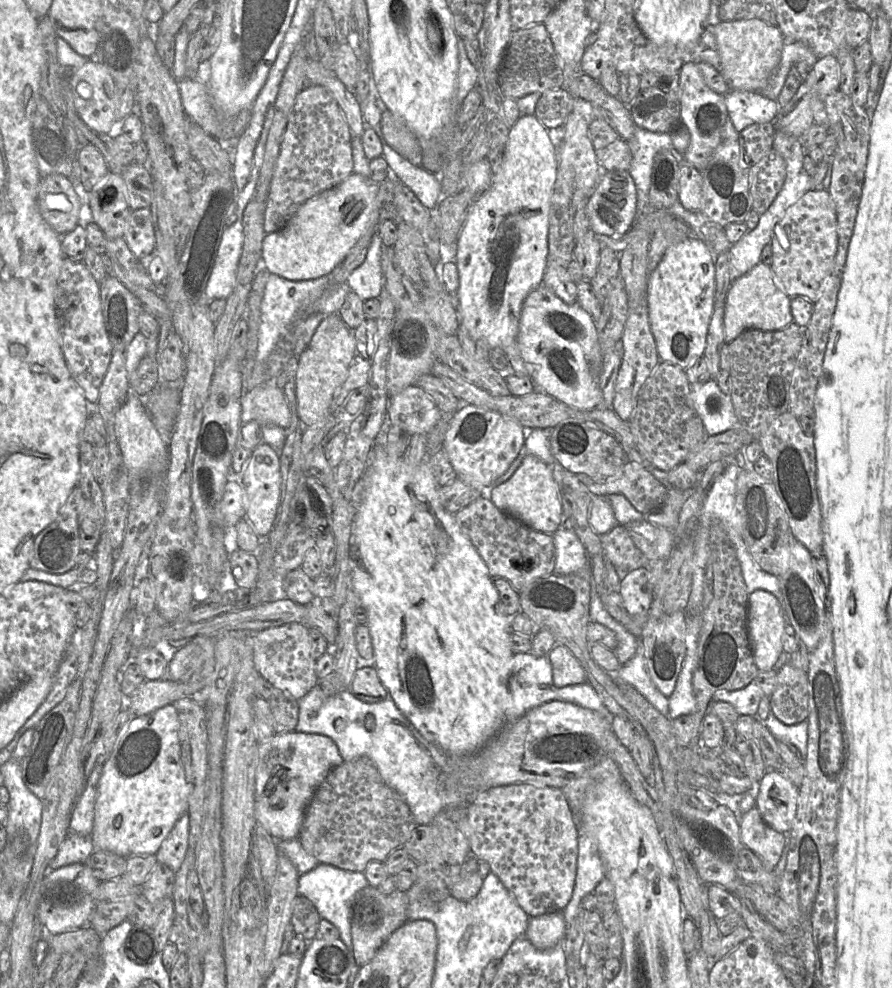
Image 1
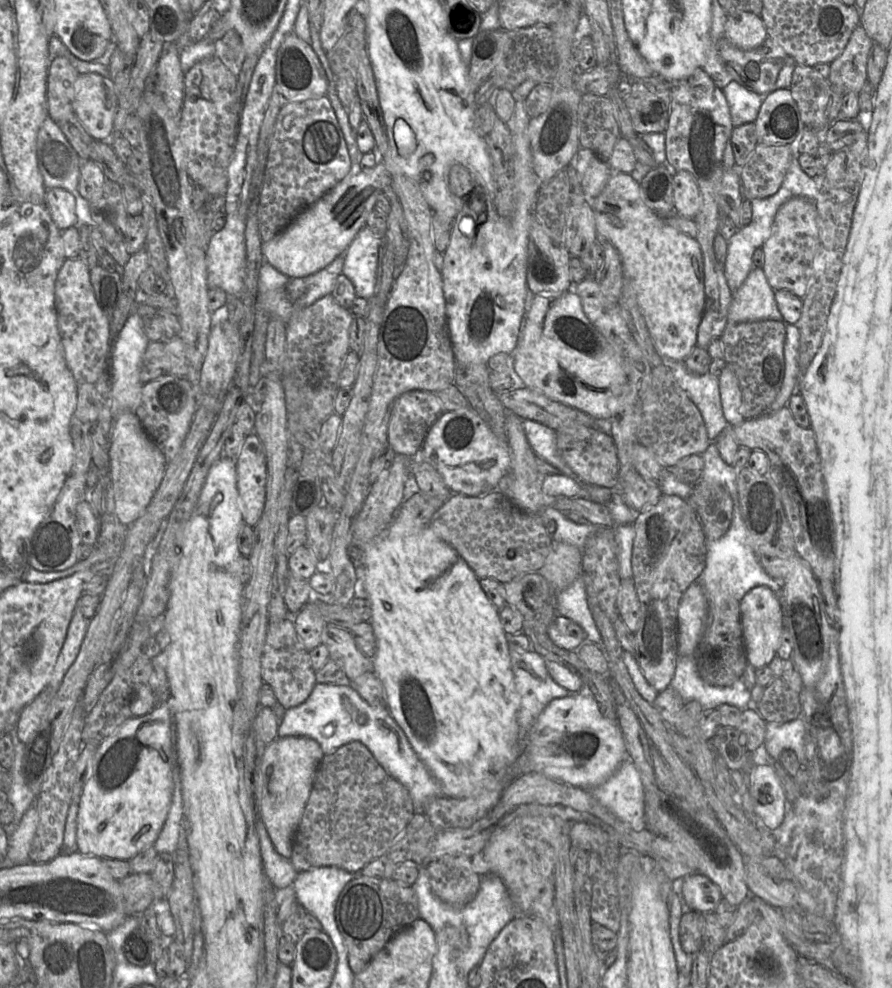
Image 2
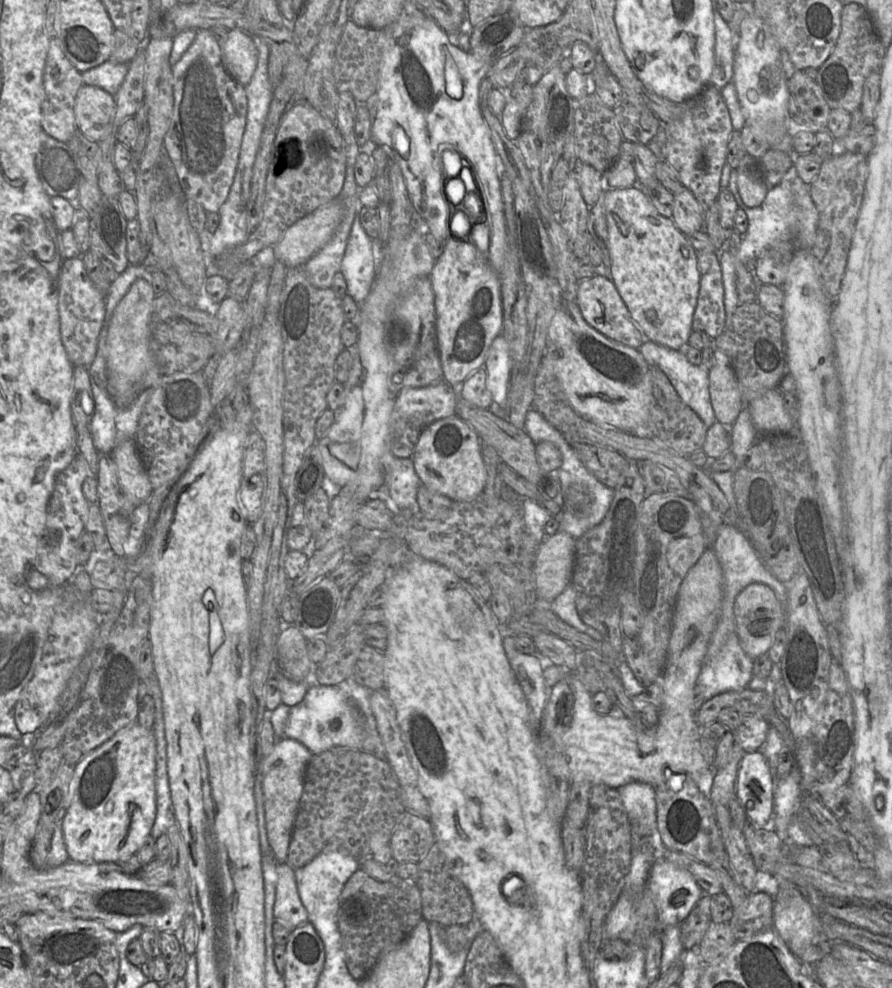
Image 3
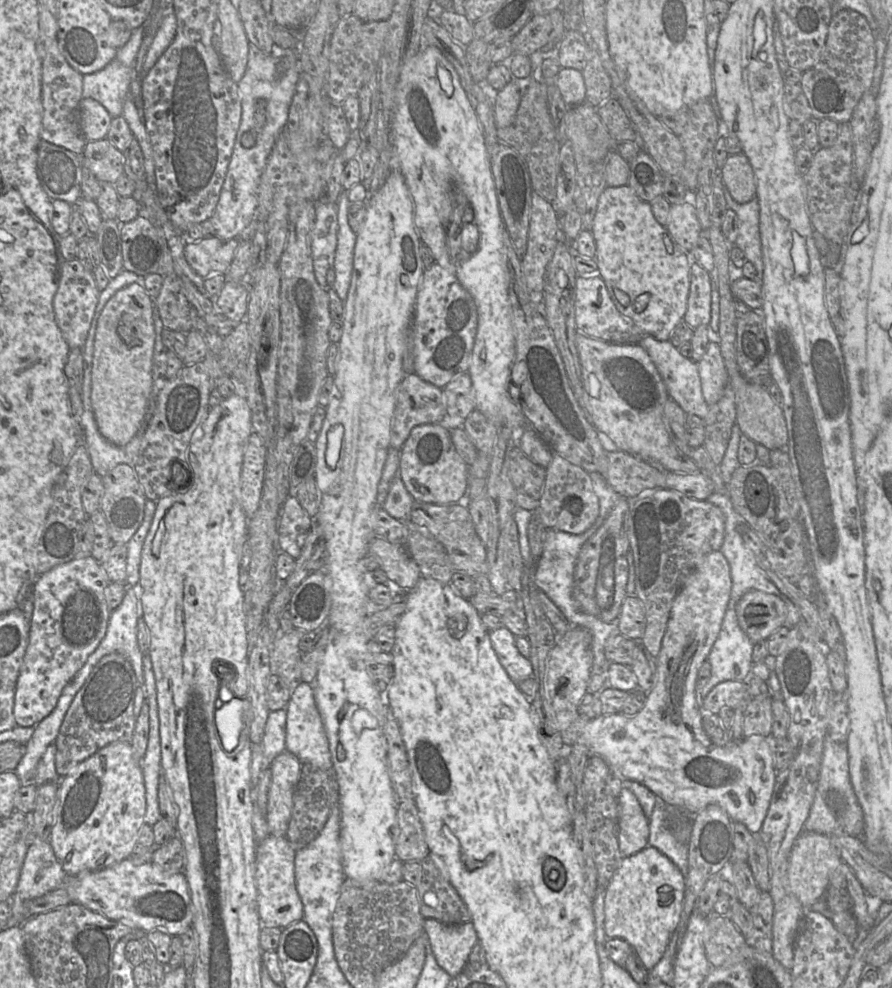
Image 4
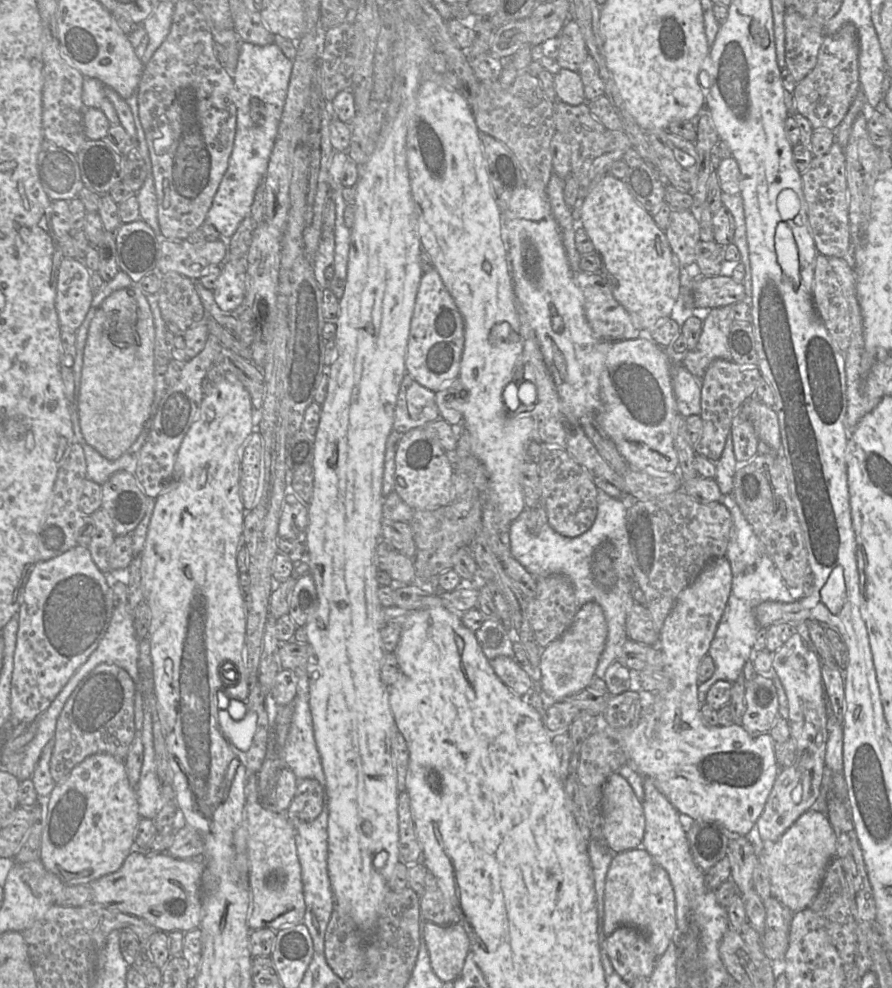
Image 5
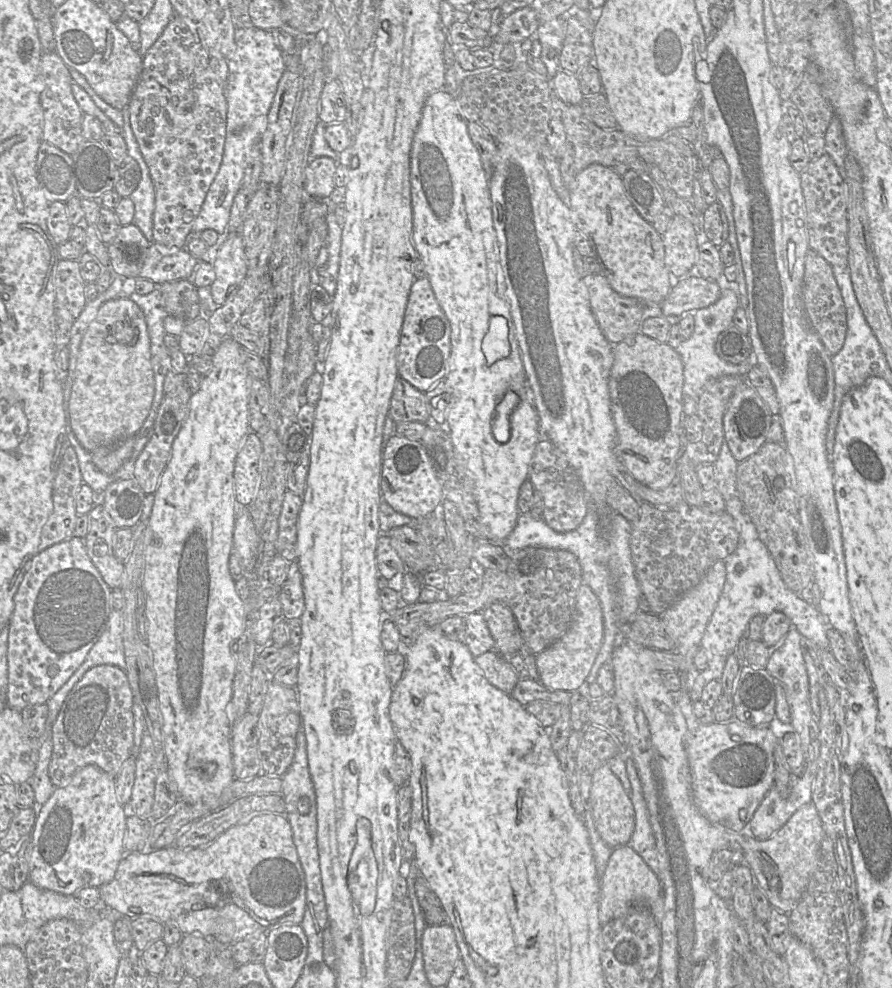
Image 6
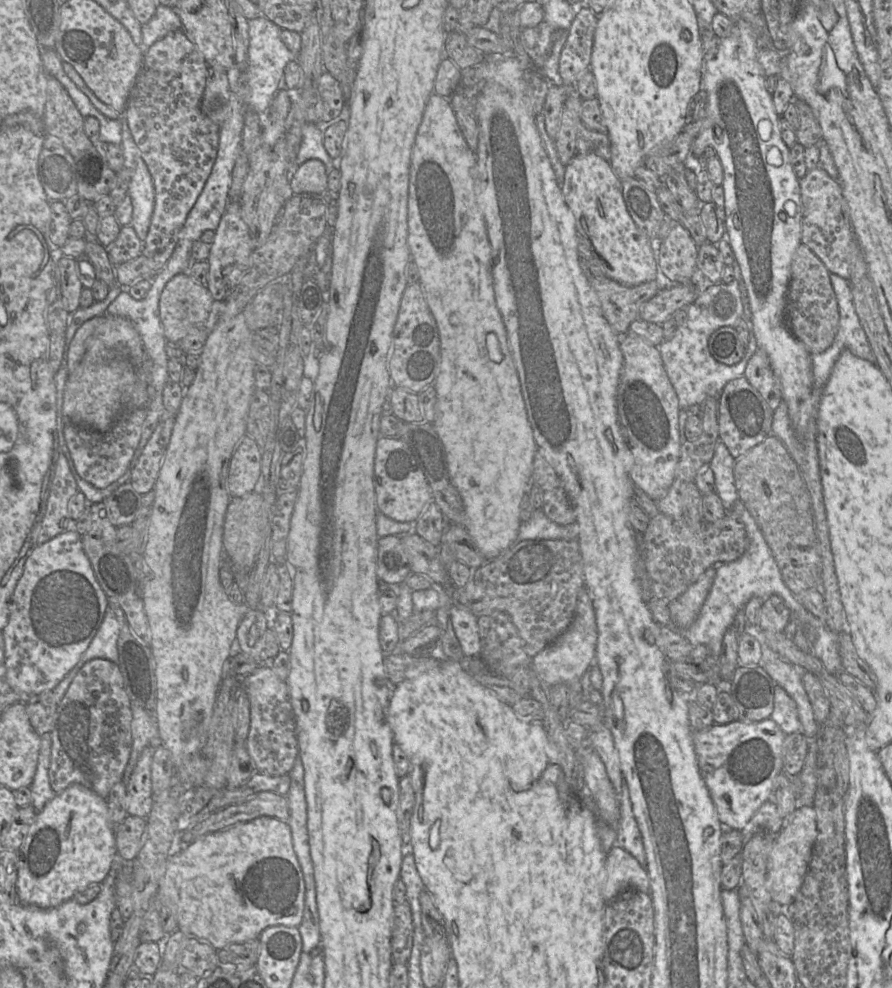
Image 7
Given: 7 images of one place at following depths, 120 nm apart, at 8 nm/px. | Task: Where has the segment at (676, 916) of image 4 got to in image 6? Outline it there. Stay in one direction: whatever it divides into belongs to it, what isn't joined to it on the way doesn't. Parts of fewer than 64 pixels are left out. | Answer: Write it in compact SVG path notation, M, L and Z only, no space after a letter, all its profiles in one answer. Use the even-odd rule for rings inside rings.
M628 845L619 846L613 849L600 882L599 919L602 926L625 915L636 903L645 904L660 925L665 912L665 902L658 875L631 847Z

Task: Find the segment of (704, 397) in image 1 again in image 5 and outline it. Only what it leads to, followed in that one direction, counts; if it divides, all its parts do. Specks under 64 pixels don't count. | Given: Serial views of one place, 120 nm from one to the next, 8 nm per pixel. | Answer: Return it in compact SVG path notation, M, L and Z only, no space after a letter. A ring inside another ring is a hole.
M674 360L673 391L678 412L683 417L700 415L701 385L700 379L693 376L687 368Z

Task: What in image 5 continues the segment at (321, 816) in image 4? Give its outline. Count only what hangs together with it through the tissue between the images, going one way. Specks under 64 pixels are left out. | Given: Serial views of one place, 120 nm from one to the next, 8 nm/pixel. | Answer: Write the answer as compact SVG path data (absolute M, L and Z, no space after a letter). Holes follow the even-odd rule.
M315 779L297 781L295 795L286 812L292 825L315 820L322 812L325 802L325 788Z

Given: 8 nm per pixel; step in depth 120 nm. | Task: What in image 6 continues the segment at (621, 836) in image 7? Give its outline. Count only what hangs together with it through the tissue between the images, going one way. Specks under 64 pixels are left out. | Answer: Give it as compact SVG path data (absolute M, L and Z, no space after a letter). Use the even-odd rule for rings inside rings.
M626 759L626 771L631 784L631 801L635 811L635 828L627 845L657 874L659 866L655 837L649 822L638 771L631 759Z

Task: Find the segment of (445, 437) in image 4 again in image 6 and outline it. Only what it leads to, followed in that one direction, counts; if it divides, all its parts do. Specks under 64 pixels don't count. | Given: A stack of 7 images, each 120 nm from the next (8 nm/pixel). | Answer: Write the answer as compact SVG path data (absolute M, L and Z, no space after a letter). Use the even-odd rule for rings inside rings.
M392 435L383 446L380 488L382 500L394 510L413 518L423 518L440 509L443 488L423 444L400 435Z

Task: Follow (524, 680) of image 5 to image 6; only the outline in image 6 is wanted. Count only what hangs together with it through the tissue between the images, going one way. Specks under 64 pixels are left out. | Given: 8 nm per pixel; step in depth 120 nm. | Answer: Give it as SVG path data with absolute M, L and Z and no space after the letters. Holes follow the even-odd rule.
M491 650L474 658L490 684L510 694L519 678L508 658Z

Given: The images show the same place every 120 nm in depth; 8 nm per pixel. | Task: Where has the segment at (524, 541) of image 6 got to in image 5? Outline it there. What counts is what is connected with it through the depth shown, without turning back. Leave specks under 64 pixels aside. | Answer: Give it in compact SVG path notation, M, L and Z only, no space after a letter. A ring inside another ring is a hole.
M598 489L597 515L595 521L588 531L574 538L565 537L557 533L548 523L540 529L538 534L531 534L527 528L529 509L524 509L510 525L511 554L531 575L535 578L541 578L552 574L564 574L573 584L577 610L587 602L596 602L603 609L607 623L607 638L594 673L594 676L602 679L608 666L615 660L618 660L620 650L624 642L628 639L626 633L626 618L634 604L632 594L634 593L633 584L635 576L633 571L633 556L627 529L628 499L627 497L623 499L613 498L604 491ZM604 542L610 542L613 545L613 551L609 556L595 555L597 549Z

